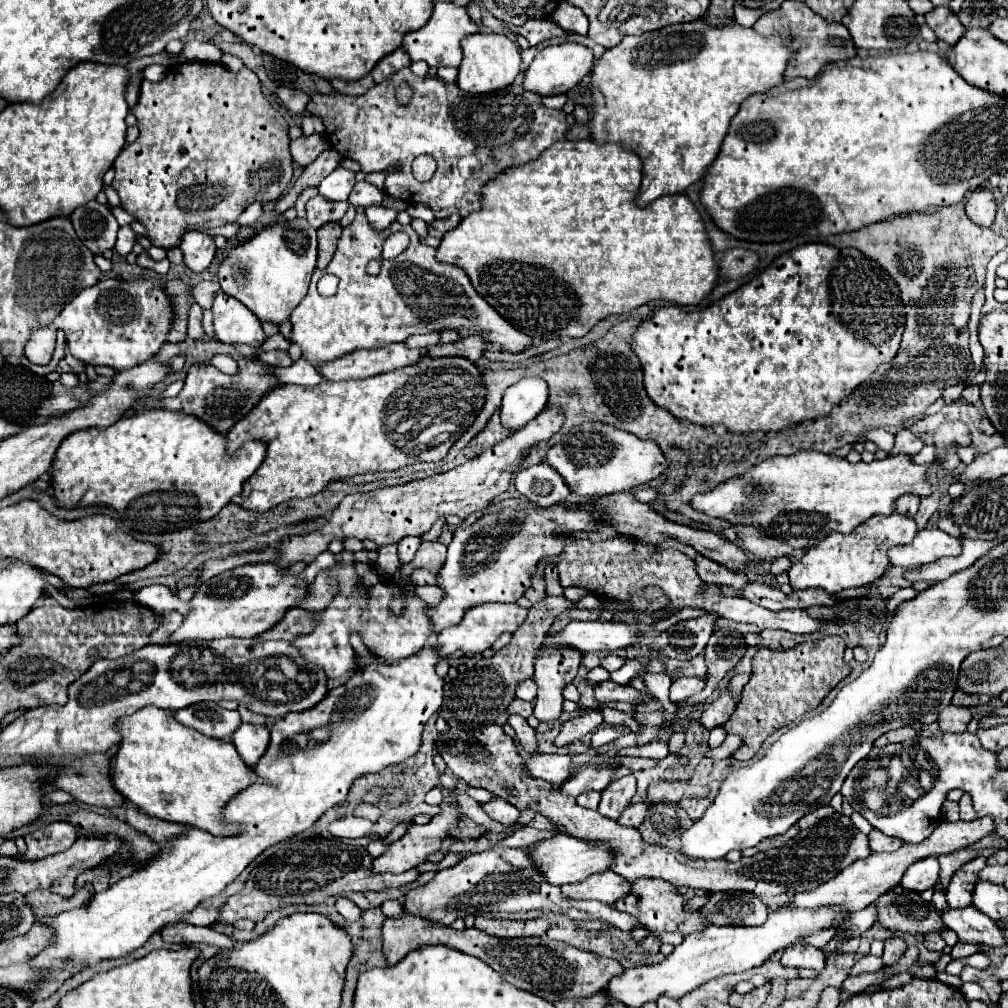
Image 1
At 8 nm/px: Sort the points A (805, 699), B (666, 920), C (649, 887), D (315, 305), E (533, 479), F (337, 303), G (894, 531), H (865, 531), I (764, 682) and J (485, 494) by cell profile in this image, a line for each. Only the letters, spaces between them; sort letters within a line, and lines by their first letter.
A I
B C
D F
E
G H
J

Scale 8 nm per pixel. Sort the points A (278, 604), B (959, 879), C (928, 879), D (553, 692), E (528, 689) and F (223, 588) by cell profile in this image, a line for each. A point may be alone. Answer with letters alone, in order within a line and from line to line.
A F
B
C
D
E

